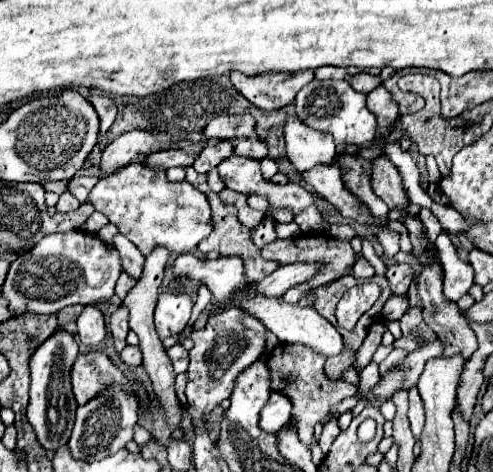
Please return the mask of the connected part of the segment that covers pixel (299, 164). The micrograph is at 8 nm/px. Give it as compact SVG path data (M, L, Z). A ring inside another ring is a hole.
M287 114L283 136L287 144L287 158L299 172L309 170L315 164L333 162L333 136L329 136L329 132L313 132L313 128L297 120L297 114Z

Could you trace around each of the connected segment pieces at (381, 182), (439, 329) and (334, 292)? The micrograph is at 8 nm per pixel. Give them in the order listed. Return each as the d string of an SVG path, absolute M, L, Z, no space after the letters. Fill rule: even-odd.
M379 156L373 160L373 168L371 168L373 176L371 176L371 186L373 192L389 206L389 208L399 208L403 210L403 216L399 218L401 224L405 224L405 220L411 216L407 212L409 206L409 196L401 184L401 176L397 172L397 168L393 166L393 162L385 156Z
M427 248L427 262L421 264L421 272L417 276L417 294L423 302L423 318L427 322L427 326L437 334L439 340L445 340L445 352L443 356L453 356L453 354L463 354L463 358L467 360L475 350L477 350L477 338L473 334L473 330L469 328L463 312L459 310L457 302L447 300L443 294L443 268L437 262L437 258L433 256L433 250Z
M347 274L347 276L343 276L343 278L339 278L339 280L335 280L335 282L331 282L331 284L325 284L325 286L321 286L321 288L317 288L315 290L315 310L317 312L321 312L321 316L323 318L327 318L333 326L337 324L337 320L335 320L335 306L337 306L337 302L339 302L339 298L343 296L343 292L345 290L349 290L351 286L355 286L355 284L359 284L361 280L357 280L357 278L353 278L351 274Z

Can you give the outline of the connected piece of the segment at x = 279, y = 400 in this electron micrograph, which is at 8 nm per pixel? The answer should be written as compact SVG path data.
M271 392L271 398L261 412L261 428L265 432L281 430L291 418L291 408L293 408L293 404L285 394Z

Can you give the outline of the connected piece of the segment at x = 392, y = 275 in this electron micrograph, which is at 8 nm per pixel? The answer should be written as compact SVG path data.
M391 264L387 266L387 280L391 286L391 292L397 296L405 296L409 290L409 284L413 282L413 268L409 264Z

